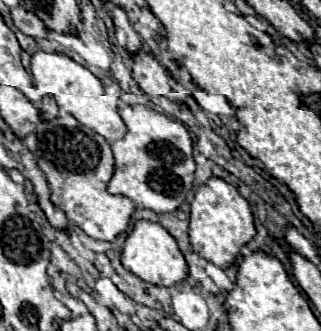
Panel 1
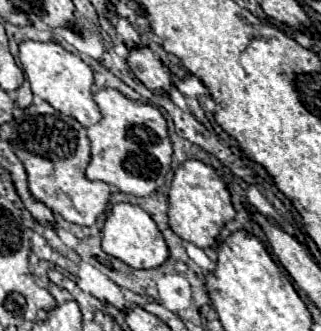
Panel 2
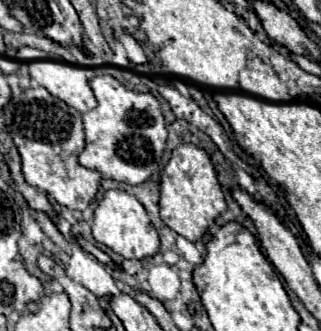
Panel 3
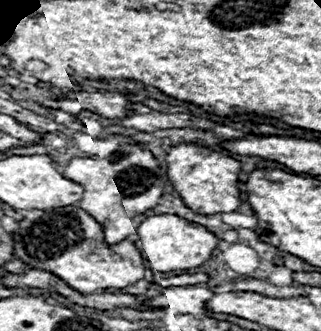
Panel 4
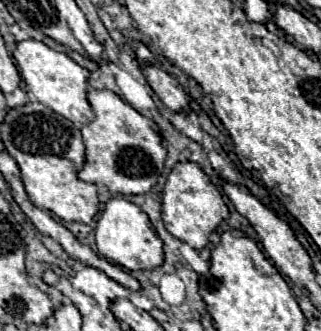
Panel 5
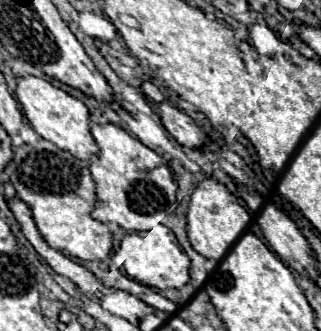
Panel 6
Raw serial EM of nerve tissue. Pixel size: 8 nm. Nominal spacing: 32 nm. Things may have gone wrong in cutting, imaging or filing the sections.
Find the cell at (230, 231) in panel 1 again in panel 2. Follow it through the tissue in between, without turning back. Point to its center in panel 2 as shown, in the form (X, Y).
(200, 205)

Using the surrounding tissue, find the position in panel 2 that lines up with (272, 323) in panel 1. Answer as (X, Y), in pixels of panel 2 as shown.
(257, 302)

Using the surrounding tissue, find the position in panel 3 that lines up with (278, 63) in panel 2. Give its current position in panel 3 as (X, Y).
(276, 82)

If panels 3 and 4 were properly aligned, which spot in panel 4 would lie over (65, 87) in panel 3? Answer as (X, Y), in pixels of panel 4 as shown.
(50, 194)

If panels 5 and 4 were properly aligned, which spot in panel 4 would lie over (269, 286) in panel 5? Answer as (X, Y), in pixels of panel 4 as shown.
(314, 195)

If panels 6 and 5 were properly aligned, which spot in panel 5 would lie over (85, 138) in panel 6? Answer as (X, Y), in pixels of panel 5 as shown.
(78, 102)

